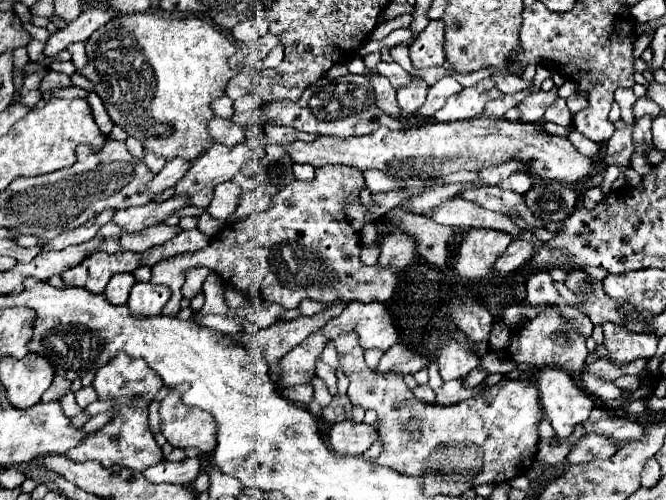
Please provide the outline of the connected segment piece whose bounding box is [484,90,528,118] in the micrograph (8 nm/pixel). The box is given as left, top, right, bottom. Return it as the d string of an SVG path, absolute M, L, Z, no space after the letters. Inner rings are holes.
M522 90L522 92L516 92L516 94L508 94L504 100L494 100L494 102L490 102L490 104L486 104L484 116L502 118L510 108L514 108L514 104L518 104L518 102L524 100L526 96L528 96L528 92Z

